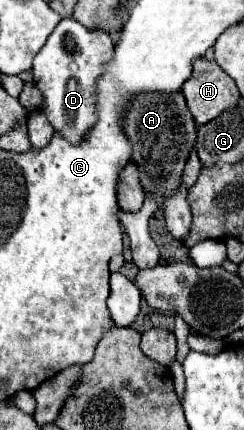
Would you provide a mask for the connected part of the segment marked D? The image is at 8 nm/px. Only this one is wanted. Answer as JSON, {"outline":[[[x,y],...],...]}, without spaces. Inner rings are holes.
{"outline":[[[66,18],[66,20],[60,20],[60,24],[54,28],[54,32],[48,36],[46,44],[34,58],[34,86],[40,90],[40,94],[44,98],[40,110],[46,114],[46,118],[54,126],[54,130],[60,136],[64,136],[70,144],[82,144],[84,136],[88,136],[88,132],[92,130],[92,126],[98,120],[98,116],[96,116],[96,84],[104,72],[104,64],[108,64],[108,60],[112,58],[112,52],[114,52],[114,44],[112,44],[112,38],[108,32],[98,30],[98,28],[88,30],[80,22]]]}

